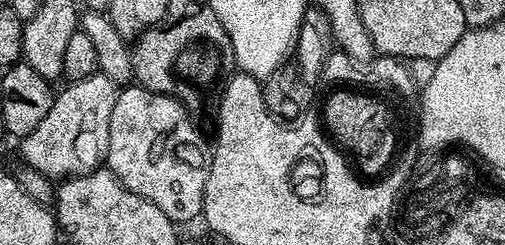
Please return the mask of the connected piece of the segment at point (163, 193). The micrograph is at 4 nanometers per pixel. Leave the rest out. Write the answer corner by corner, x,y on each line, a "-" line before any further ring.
128,86
117,91
114,110
110,113
110,142
106,167
134,194
154,202
162,210
165,221
192,220
204,211
207,167
210,163
210,144
196,128
184,106
172,96
163,96
139,86

